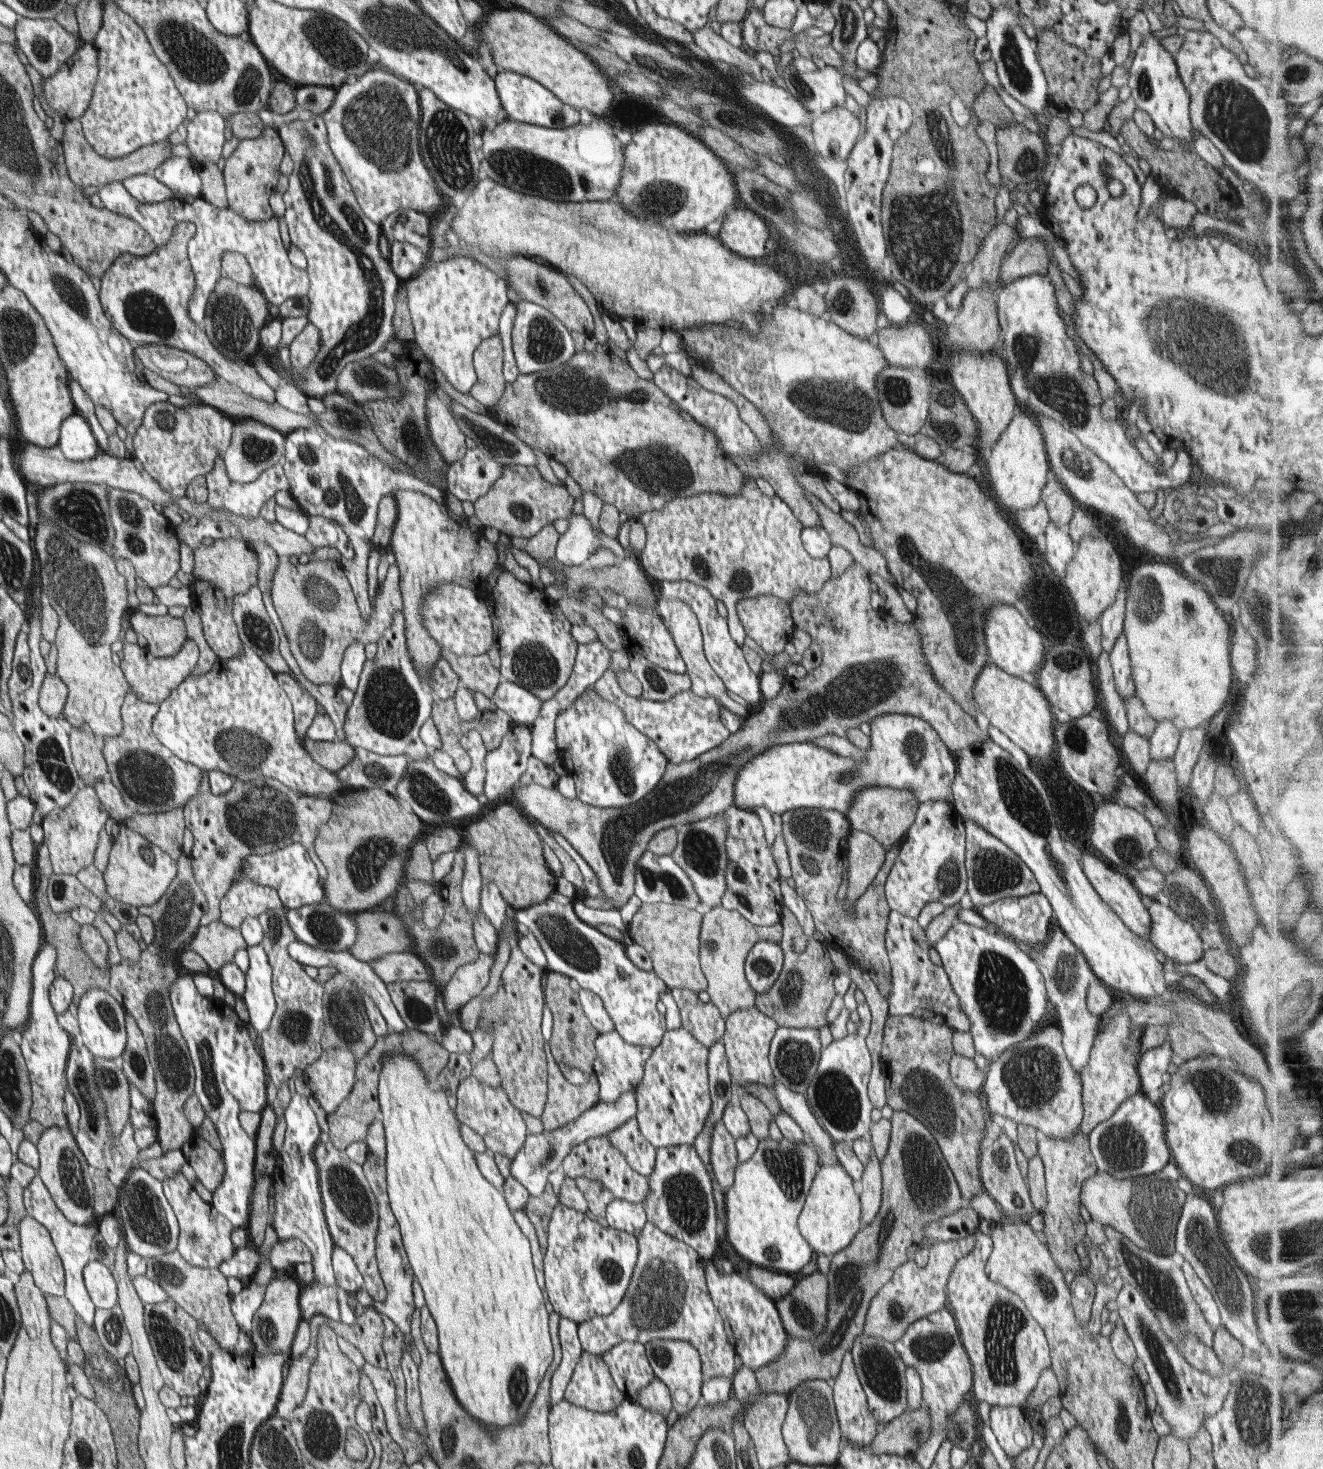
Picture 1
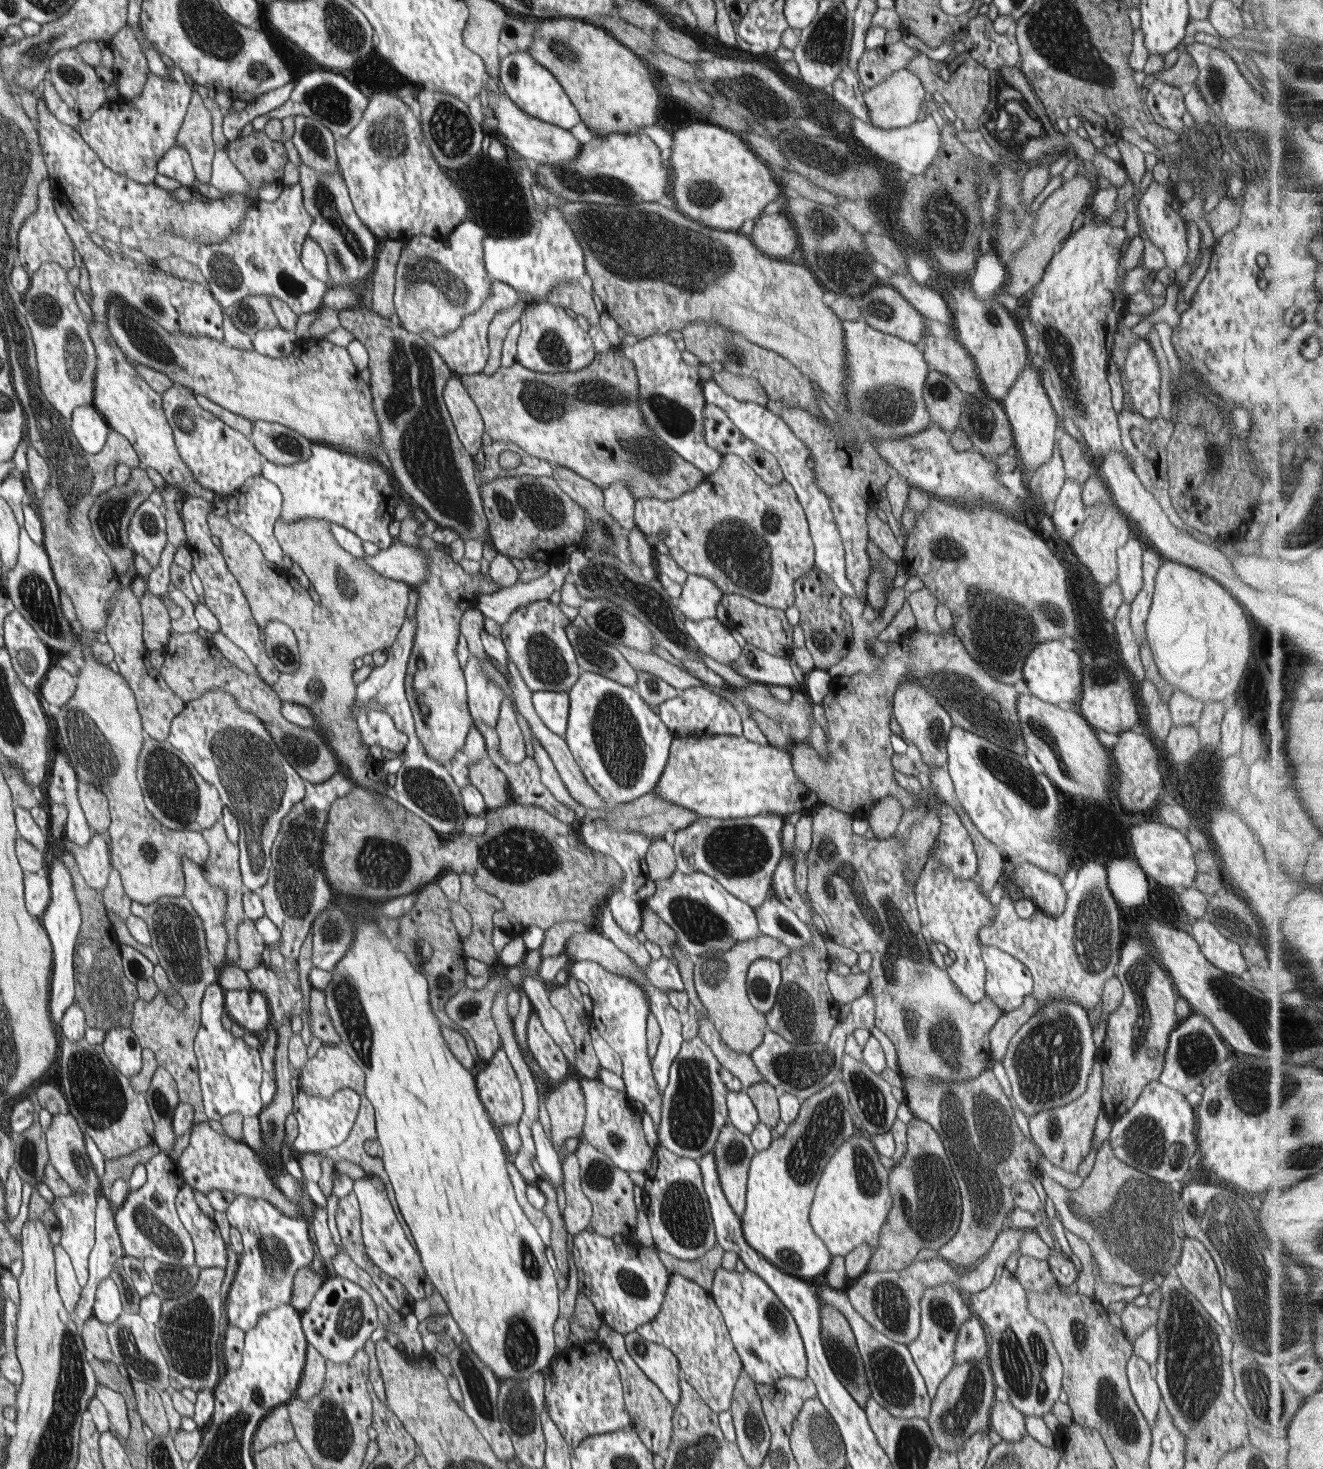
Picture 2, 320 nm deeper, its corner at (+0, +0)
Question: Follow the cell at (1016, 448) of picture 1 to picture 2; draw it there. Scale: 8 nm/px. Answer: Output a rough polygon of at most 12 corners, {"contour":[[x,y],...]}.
{"contour":[[1032,357],[1001,403],[1023,472],[1052,456],[1058,416]]}

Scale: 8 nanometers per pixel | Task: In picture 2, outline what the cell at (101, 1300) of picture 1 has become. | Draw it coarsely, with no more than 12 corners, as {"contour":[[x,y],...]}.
{"contour":[[111,1277],[96,1289],[93,1316],[106,1326],[123,1313]]}

